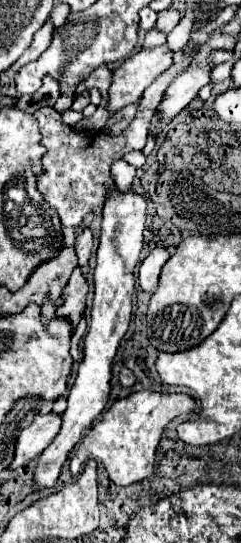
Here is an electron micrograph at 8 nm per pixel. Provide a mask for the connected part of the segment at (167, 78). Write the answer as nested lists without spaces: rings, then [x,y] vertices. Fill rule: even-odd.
[[[187,43],[181,51],[185,53],[185,59],[181,63],[173,63],[163,75],[159,75],[155,79],[155,83],[151,83],[151,87],[147,87],[143,91],[143,95],[139,99],[137,115],[121,135],[109,135],[103,131],[97,131],[101,135],[95,135],[95,133],[79,135],[79,131],[75,131],[73,127],[69,127],[61,121],[61,115],[53,107],[43,107],[35,113],[35,117],[39,121],[39,131],[43,135],[41,145],[47,147],[47,153],[41,157],[43,171],[37,175],[37,187],[39,187],[39,193],[43,195],[43,199],[51,205],[51,209],[57,211],[63,227],[77,227],[85,219],[87,213],[95,211],[97,207],[103,207],[103,199],[107,199],[107,183],[113,183],[111,165],[117,159],[121,159],[125,153],[145,147],[147,129],[149,129],[151,117],[155,113],[155,105],[163,97],[163,91],[167,89],[167,85],[189,63],[187,53],[191,51],[191,45]]]

